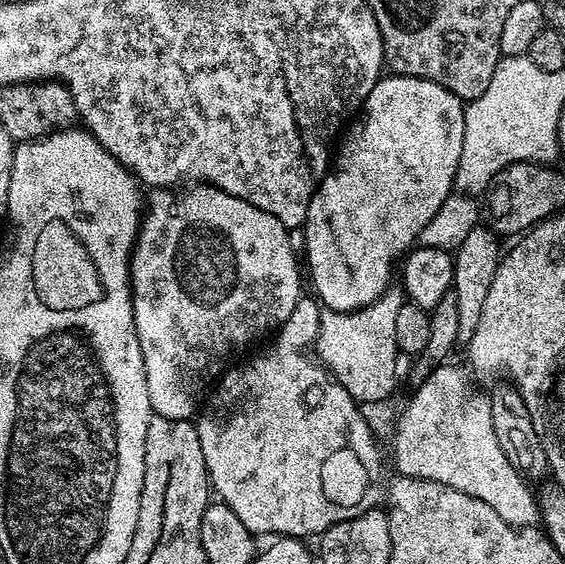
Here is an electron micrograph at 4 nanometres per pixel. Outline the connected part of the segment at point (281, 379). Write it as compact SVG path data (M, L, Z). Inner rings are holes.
M301 298L297 302L297 306L293 306L293 314L289 314L289 318L274 333L273 339L275 341L272 342L271 348L265 349L260 356L255 356L252 360L245 361L244 364L237 365L238 363L236 363L234 366L228 367L222 373L221 379L214 385L214 388L216 387L215 393L213 393L213 388L194 421L197 438L201 438L201 454L205 454L207 479L214 495L216 492L219 495L216 497L222 503L227 504L229 510L233 510L233 514L237 514L237 518L241 518L241 522L245 522L245 526L250 532L259 538L262 538L266 532L275 532L271 534L279 538L285 536L308 538L307 536L313 535L314 532L314 536L322 534L328 525L335 524L341 519L339 492L379 492L383 488L383 460L379 457L379 448L375 445L375 436L371 433L370 426L363 421L363 416L359 413L361 411L360 405L349 394L349 390L345 390L345 386L336 382L335 377L322 364L314 359L311 359L312 361L306 360L299 353L302 348L310 349L314 345L315 337L319 335L321 308L314 299L311 299L312 301L307 299Z

